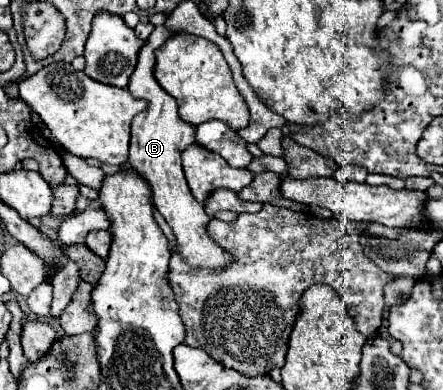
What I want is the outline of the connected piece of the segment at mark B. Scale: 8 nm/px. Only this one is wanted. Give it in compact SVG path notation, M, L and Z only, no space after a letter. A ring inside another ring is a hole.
M165 25L155 27L145 45L139 49L139 59L133 75L129 77L129 93L135 99L149 101L147 109L135 115L131 123L131 149L129 149L129 165L139 171L153 191L153 201L157 211L165 217L165 221L171 225L177 243L181 247L181 255L191 267L207 267L217 269L221 265L229 263L229 255L221 251L205 233L205 225L209 223L209 215L205 213L203 205L199 205L197 199L193 199L191 189L187 187L183 169L181 169L181 151L185 145L191 145L195 141L195 127L187 121L183 121L177 113L177 101L165 93L165 89L155 81L155 49L163 45L173 35L171 29Z

